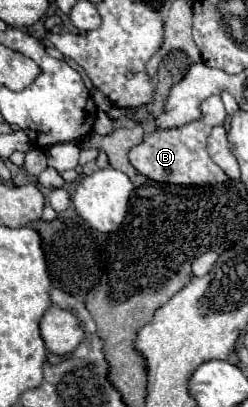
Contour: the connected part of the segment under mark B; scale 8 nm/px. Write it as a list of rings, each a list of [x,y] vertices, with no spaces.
[[[213,95],[201,103],[201,119],[191,121],[187,125],[167,129],[167,131],[153,131],[147,133],[145,139],[129,151],[129,161],[137,169],[137,173],[157,181],[157,183],[173,183],[185,187],[205,187],[227,181],[223,169],[219,169],[211,157],[207,155],[207,135],[215,125],[221,125],[225,119],[223,101],[219,95]]]

